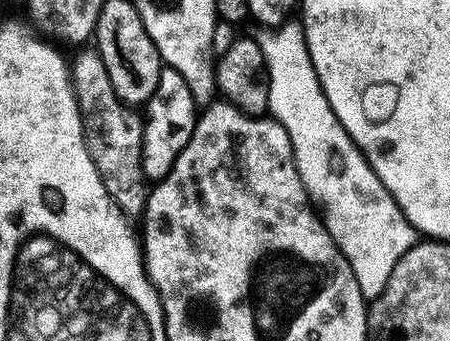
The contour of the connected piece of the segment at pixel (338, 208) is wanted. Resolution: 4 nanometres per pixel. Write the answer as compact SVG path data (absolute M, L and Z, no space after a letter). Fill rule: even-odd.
M287 20L277 28L258 30L252 37L264 52L270 77L269 113L288 132L306 193L311 199L324 202L334 216L335 224L328 228L330 233L349 260L360 292L367 300L376 299L392 276L392 268L414 245L416 231L348 136L336 112L332 112L332 104L328 104L328 96L320 88L316 68L312 68L301 21Z

